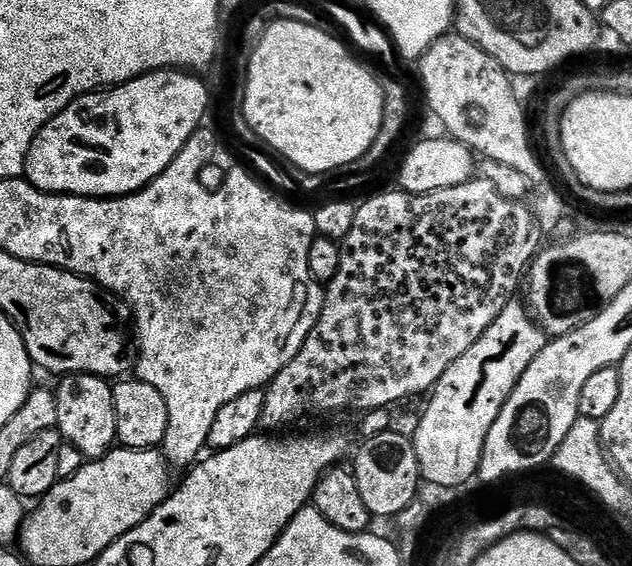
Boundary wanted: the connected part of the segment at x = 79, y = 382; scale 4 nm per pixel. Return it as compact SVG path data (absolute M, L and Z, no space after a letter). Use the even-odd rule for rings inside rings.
M68 373L58 378L59 385L54 386L57 399L57 428L64 442L71 445L83 456L83 459L103 457L117 445L117 411L113 411L113 385L106 377L88 373Z

